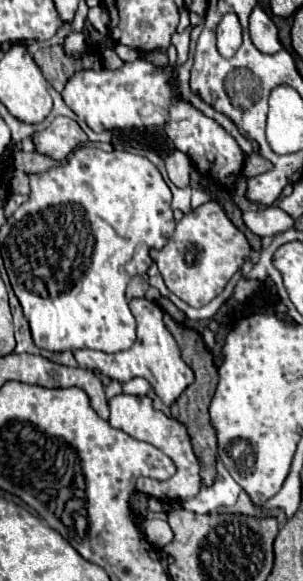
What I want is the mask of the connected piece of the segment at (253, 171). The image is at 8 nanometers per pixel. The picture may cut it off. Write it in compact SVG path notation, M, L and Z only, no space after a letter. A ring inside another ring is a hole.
M250 155L248 159L246 159L246 165L244 165L244 175L248 173L248 175L260 175L260 173L266 173L266 171L270 171L274 165L268 161L268 159L264 159L262 155Z

